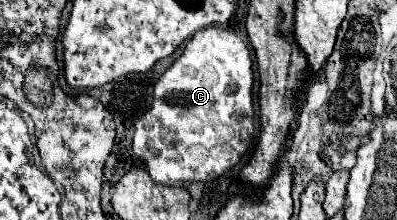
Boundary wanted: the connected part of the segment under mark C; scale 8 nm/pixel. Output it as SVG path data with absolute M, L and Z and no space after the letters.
M203 28L185 44L183 54L159 78L153 92L151 110L135 124L133 152L143 162L151 178L167 186L183 186L185 182L209 182L233 168L241 156L253 146L253 64L245 42L231 28Z

